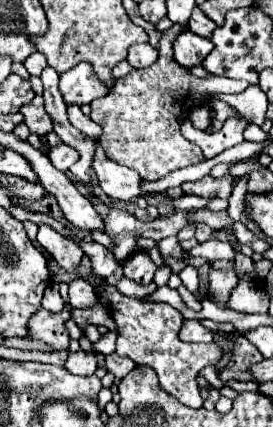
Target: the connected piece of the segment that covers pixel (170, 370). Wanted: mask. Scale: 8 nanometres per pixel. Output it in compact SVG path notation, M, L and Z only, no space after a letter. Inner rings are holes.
M93 271L93 279L99 281L98 295L109 301L110 312L115 319L119 335L116 341L116 353L121 357L129 357L135 361L135 365L147 365L153 367L161 389L165 389L169 395L173 395L179 403L188 407L199 409L204 400L200 394L197 373L205 365L215 365L221 359L221 347L211 345L189 345L179 341L177 333L181 329L184 318L177 309L163 302L147 302L143 299L131 298L121 295L114 286L107 285L101 275Z

